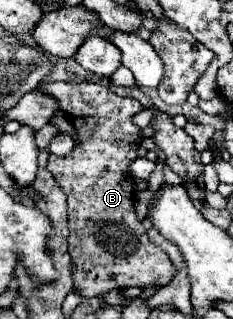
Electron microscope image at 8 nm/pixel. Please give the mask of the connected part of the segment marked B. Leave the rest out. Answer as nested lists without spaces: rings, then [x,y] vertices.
[[[52,82],[42,86],[40,92],[56,100],[78,136],[68,156],[48,158],[48,170],[68,196],[68,254],[74,262],[74,290],[82,298],[94,298],[116,286],[148,288],[168,284],[174,278],[174,266],[168,254],[150,242],[134,206],[136,192],[130,164],[136,160],[142,130],[134,126],[132,118],[144,106],[136,98],[122,98],[94,82]]]

